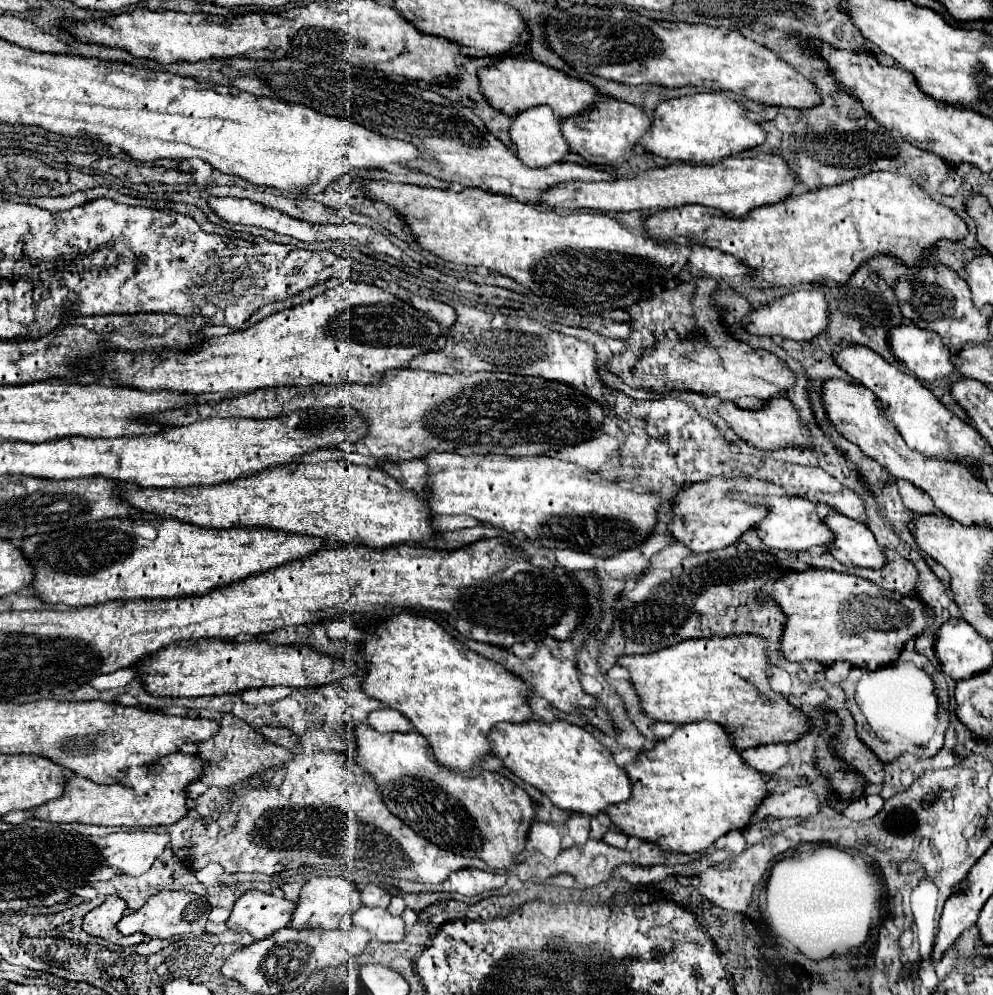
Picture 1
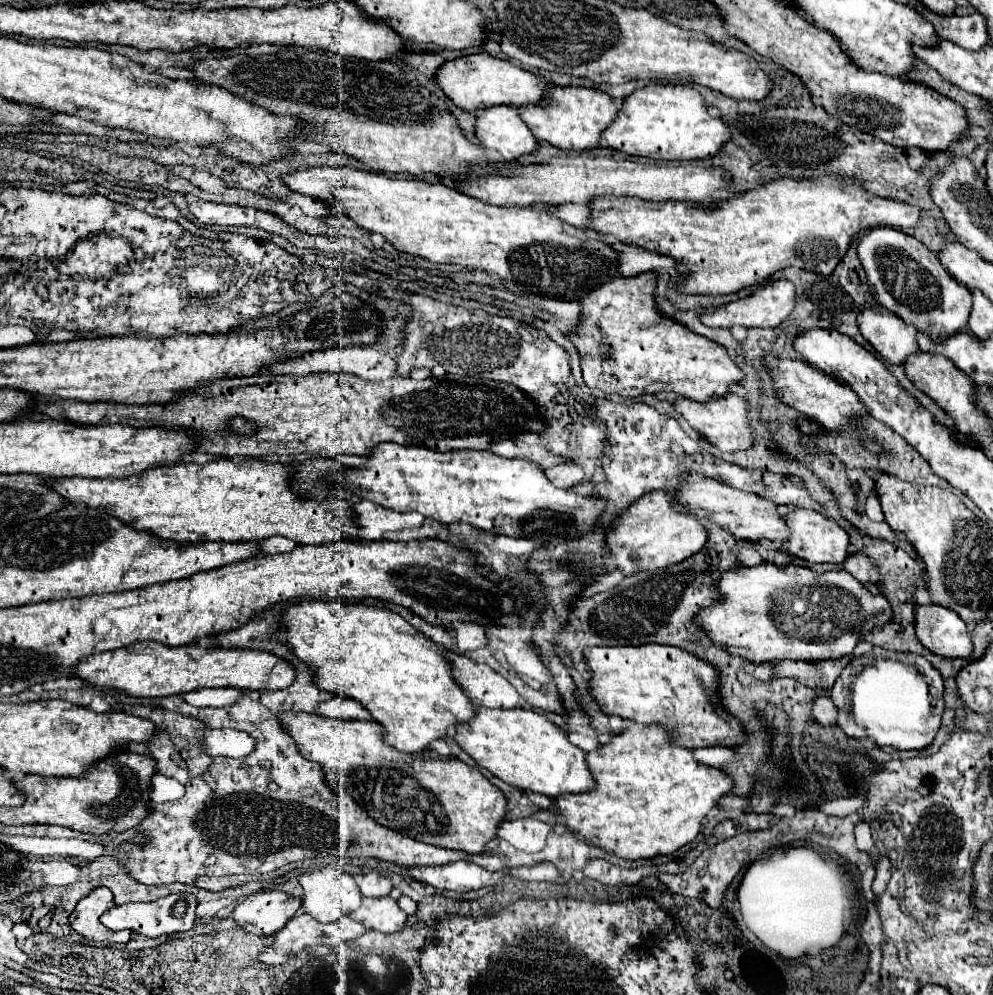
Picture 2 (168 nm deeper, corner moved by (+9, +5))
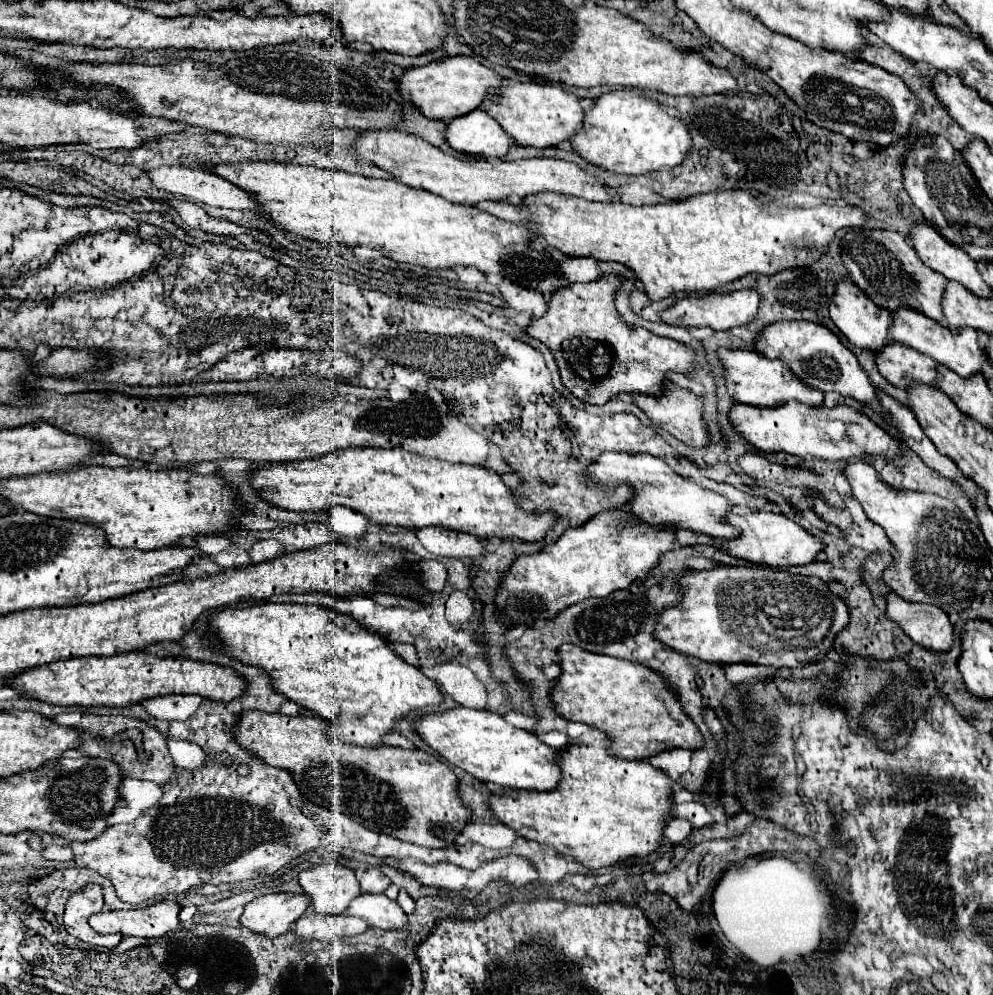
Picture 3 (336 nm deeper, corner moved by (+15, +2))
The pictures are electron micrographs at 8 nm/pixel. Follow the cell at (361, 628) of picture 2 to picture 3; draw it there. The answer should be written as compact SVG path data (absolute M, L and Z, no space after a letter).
M260 604L250 608L226 608L212 616L212 630L220 638L220 646L232 658L264 668L272 676L272 684L288 700L302 704L318 716L332 722L330 734L340 742L356 746L380 748L384 736L396 732L396 722L412 710L424 706L442 706L444 696L436 682L420 672L420 668L402 660L382 634L370 632L352 616L340 614L316 604Z

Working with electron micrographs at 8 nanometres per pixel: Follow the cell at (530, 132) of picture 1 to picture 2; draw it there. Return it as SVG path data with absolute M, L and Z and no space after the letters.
M512 105L484 109L476 119L474 133L486 149L498 151L504 161L516 161L538 147L538 141L522 123L518 107Z

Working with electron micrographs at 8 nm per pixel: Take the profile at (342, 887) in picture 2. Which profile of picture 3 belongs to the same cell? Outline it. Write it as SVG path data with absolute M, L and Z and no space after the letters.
M324 864L300 872L304 894L310 898L310 910L316 914L344 914L348 904L360 894L354 872L342 864Z

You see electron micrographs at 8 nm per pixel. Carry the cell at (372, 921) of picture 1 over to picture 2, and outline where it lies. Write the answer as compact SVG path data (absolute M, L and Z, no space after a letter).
M362 897L362 905L350 913L366 929L380 933L396 933L406 925L406 913L392 897Z

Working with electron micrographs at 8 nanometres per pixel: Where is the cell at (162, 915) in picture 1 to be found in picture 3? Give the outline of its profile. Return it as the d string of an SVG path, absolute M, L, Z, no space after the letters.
M162 900L146 908L100 912L90 918L90 926L100 934L122 934L122 936L142 936L156 938L166 932L178 930L180 904L174 900Z

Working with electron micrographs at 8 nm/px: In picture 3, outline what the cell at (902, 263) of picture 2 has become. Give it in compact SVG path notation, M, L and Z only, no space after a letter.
M850 230L840 242L842 246L842 260L844 266L852 278L854 284L858 284L864 294L876 306L896 312L900 306L908 306L914 310L920 310L928 318L942 322L942 298L944 298L944 286L948 280L942 274L936 274L928 266L924 266L916 254L916 250L898 234L888 230Z

